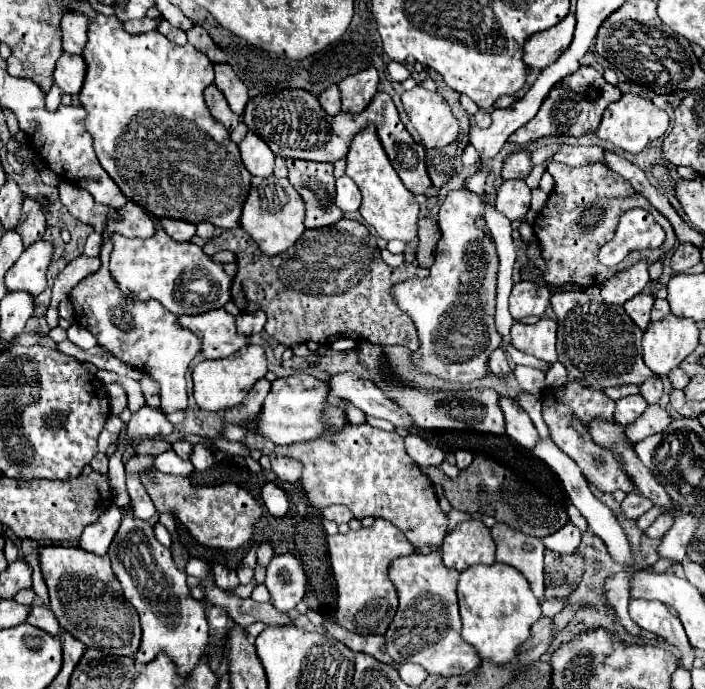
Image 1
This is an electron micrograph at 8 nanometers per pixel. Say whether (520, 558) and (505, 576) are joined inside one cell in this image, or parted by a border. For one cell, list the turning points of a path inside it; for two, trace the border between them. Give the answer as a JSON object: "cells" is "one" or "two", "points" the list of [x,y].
{"cells":"two","points":[[495,562],[515,567],[520,571],[530,582],[534,595],[541,600]]}

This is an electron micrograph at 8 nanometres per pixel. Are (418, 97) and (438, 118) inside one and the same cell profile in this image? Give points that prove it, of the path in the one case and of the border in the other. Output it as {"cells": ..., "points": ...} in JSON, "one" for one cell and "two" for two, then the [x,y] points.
{"cells":"one","points":[[424,109]]}

